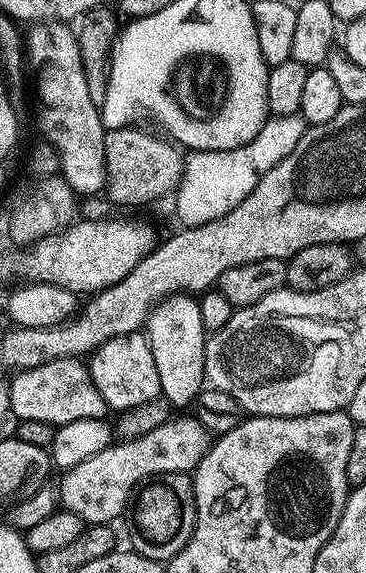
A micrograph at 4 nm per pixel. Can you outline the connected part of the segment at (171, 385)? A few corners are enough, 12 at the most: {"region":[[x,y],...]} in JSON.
{"region":[[176,295],[145,336],[161,396],[190,406],[205,388],[207,337],[198,300]]}

